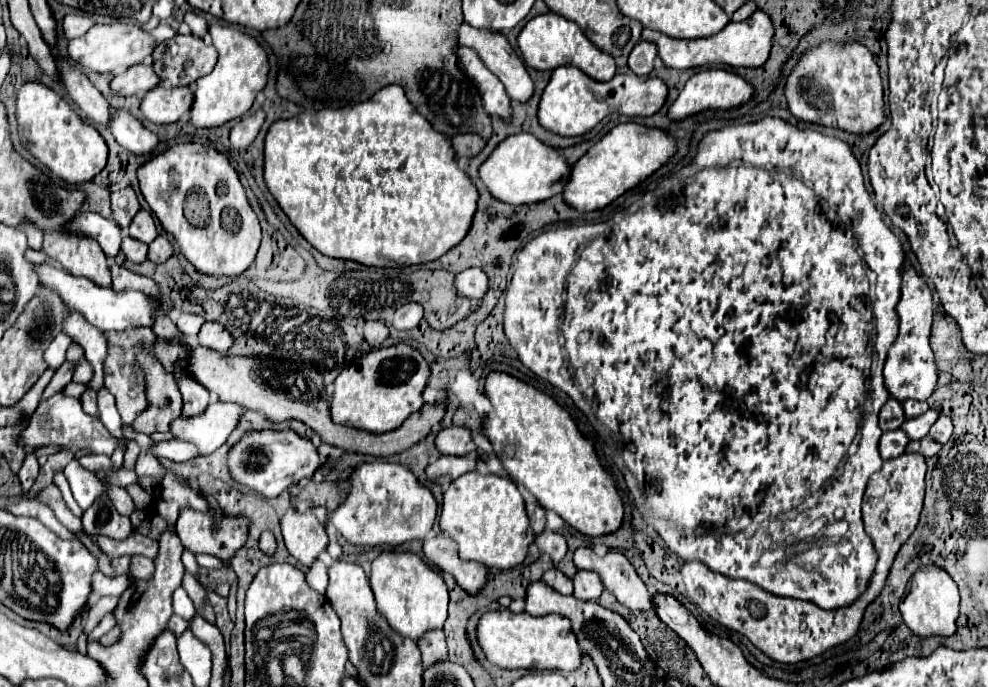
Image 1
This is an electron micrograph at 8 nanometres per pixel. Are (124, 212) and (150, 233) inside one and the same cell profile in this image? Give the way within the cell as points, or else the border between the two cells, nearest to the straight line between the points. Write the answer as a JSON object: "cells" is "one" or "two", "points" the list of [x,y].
{"cells":"two","points":[[128,236],[129,227],[131,226],[131,223],[134,221],[135,215],[137,213],[140,213],[140,210],[142,210]]}

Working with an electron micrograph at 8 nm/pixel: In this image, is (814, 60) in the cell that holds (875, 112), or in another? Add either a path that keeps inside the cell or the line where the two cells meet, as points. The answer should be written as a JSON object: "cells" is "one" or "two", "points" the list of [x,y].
{"cells":"one","points":[[860,110],[838,91]]}

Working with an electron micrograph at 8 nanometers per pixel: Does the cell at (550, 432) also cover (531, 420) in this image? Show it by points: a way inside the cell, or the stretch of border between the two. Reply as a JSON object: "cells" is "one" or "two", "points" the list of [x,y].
{"cells":"one","points":[[545,420]]}

